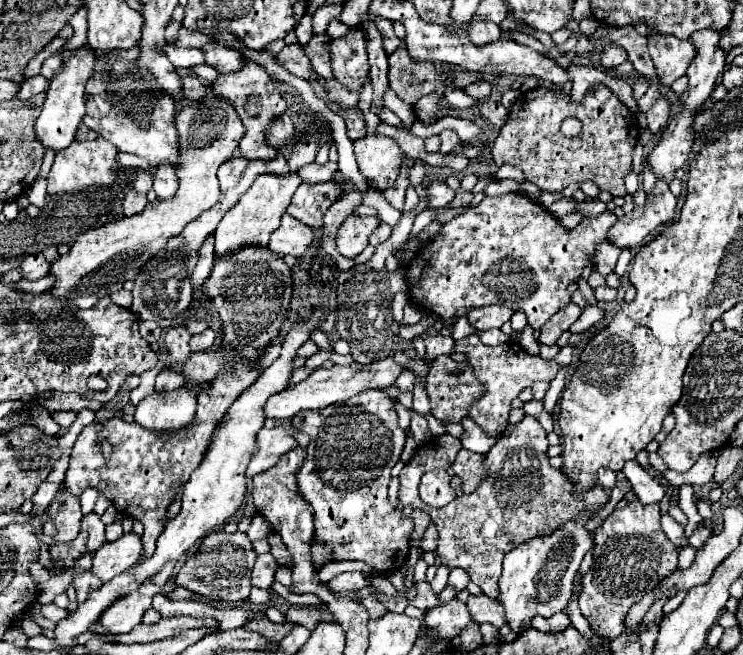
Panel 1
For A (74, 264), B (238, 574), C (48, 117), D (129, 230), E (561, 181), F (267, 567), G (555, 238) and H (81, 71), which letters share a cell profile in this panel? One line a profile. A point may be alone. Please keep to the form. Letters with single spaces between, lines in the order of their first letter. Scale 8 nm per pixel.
A D
B
C H
E
F
G

